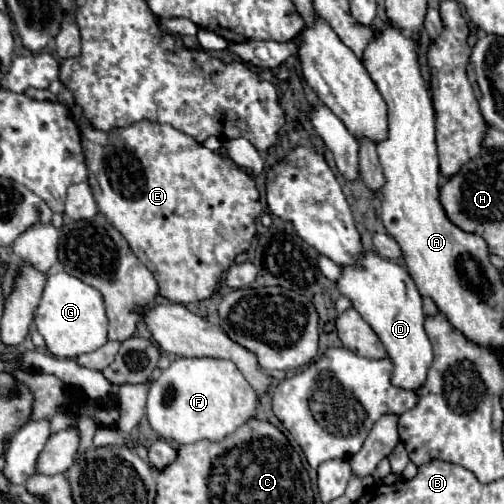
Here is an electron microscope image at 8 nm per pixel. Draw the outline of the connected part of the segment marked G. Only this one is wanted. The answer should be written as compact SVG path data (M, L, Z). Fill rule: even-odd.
M67 272L51 274L35 314L35 326L45 338L47 350L57 358L73 360L85 352L95 352L107 342L109 320L105 314L103 296L93 286L69 276Z

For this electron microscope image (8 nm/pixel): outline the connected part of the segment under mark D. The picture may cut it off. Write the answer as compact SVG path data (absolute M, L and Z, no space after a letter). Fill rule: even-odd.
M363 250L363 256L355 264L341 266L341 276L335 282L335 288L351 300L353 308L363 316L363 320L375 330L375 334L383 342L395 366L391 382L405 390L415 390L415 386L419 388L425 382L427 370L433 362L433 350L423 330L425 316L421 308L421 294L417 292L413 280L407 290L405 278L411 276L397 262L385 260L371 250Z

